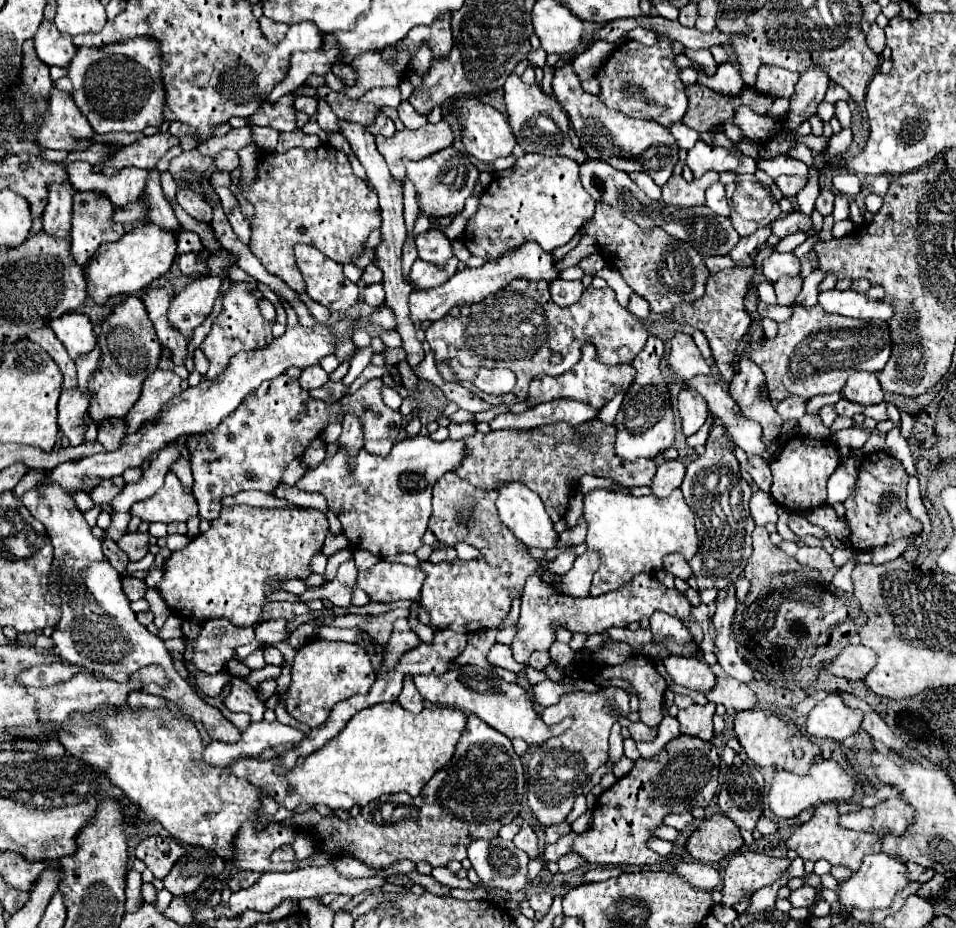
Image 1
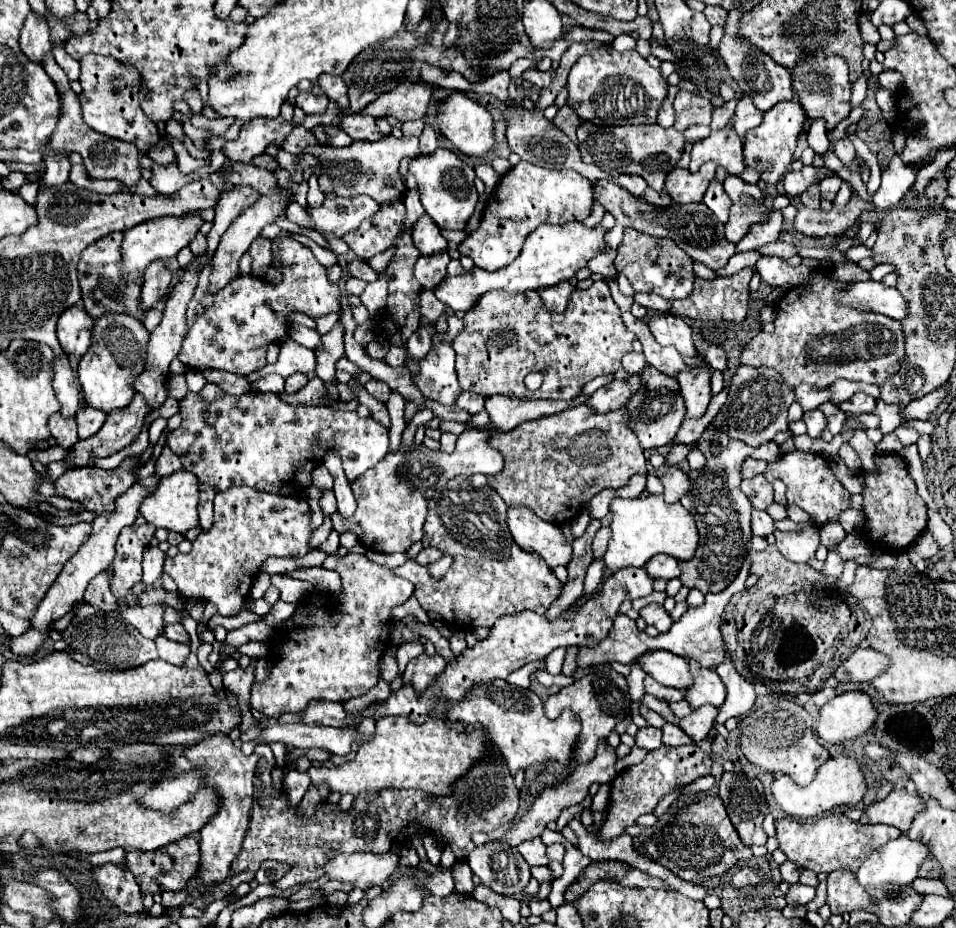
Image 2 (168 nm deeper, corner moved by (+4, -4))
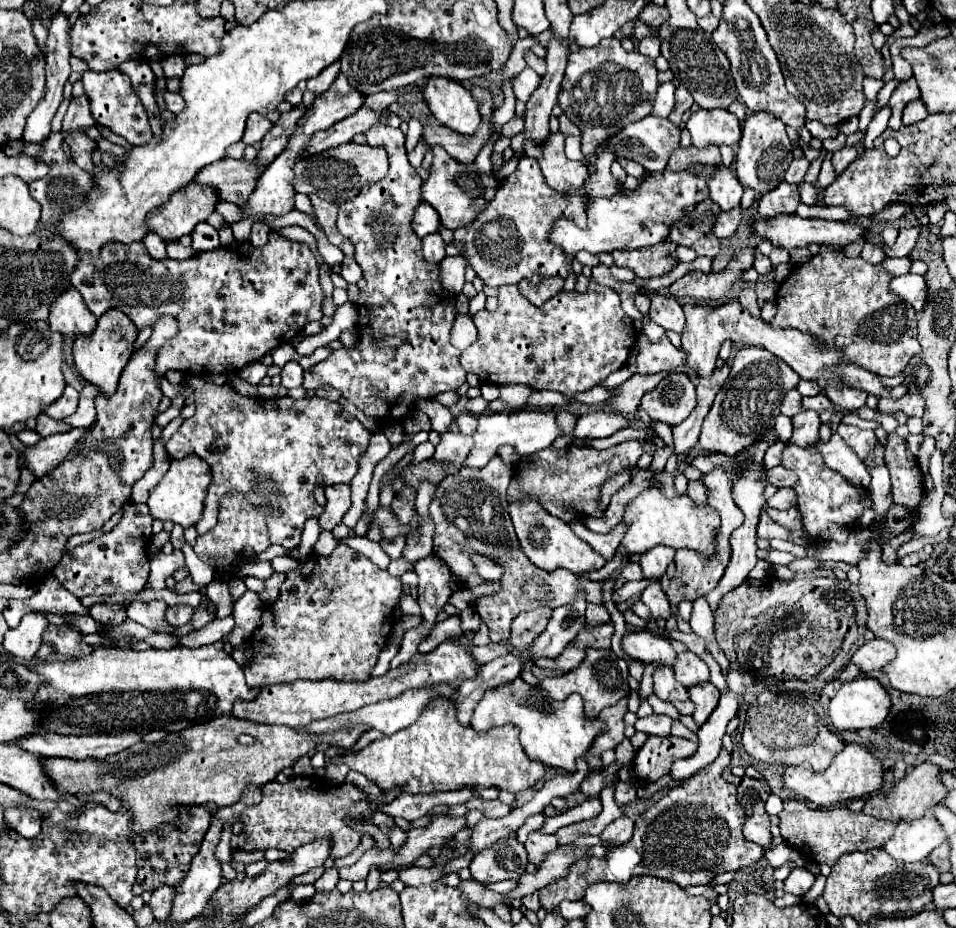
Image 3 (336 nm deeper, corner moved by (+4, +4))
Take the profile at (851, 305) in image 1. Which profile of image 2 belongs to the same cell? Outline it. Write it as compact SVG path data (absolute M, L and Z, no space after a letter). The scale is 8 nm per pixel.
M856 281L844 295L840 295L842 303L852 303L852 307L860 311L876 311L888 315L892 319L906 319L908 307L906 299L900 295L896 287L886 287L884 283L876 281Z

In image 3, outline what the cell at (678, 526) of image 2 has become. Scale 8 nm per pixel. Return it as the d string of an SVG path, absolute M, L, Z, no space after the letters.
M656 487L640 493L632 503L628 503L628 511L624 511L626 535L622 539L622 547L630 555L642 555L656 545L666 545L672 549L692 549L700 555L712 555L716 549L714 535L720 527L720 517L708 505L694 503L688 495L676 495L666 499Z

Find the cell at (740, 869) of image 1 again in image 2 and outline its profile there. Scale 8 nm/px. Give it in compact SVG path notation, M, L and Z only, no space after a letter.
M740 867L740 869L736 869L736 873L732 877L732 885L736 889L740 889L744 885L758 885L758 883L760 883L760 875L752 867Z

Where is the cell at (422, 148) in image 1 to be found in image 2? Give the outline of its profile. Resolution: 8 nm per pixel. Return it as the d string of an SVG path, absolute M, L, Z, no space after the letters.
M294 127L292 135L312 135L312 155L316 155L316 159L322 163L322 173L318 177L318 185L324 195L338 195L338 197L368 195L378 203L402 199L406 195L406 187L399 174L400 161L404 157L420 155L418 153L418 137L396 139L396 137L388 135L376 143L354 141L350 147L334 149L334 147L320 147L314 133L310 133L304 127Z

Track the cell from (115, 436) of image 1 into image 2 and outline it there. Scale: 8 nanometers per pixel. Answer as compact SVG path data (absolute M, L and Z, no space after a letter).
M84 405L78 413L76 413L76 423L78 423L78 435L80 439L88 439L92 437L96 431L100 431L100 427L104 425L106 413L98 411L90 405Z

